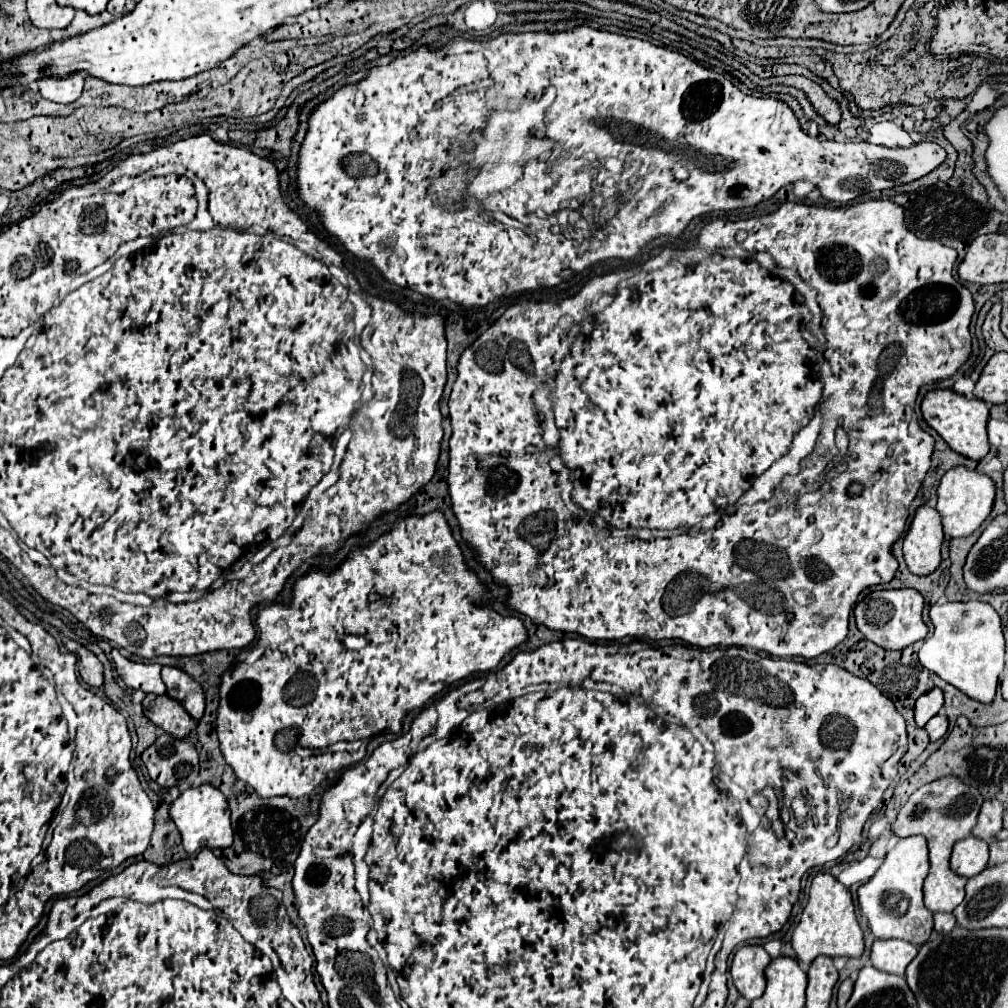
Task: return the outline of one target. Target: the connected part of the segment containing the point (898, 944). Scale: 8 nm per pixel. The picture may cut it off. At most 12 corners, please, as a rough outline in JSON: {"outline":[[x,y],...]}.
{"outline":[[875,940],[871,962],[889,974],[905,974],[917,956],[907,940]]}

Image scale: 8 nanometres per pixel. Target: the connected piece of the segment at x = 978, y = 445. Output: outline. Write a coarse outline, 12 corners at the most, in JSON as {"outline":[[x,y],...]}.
{"outline":[[953,390],[925,396],[925,422],[953,452],[989,452],[989,406]]}

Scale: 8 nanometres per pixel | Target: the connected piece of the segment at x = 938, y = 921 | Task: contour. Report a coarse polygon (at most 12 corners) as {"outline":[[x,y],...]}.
{"outline":[[951,912],[935,914],[935,930],[951,932],[957,920]]}

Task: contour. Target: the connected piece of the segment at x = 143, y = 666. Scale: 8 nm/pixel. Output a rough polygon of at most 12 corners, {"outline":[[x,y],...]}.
{"outline":[[111,652],[121,680],[145,694],[165,694],[161,666]]}

